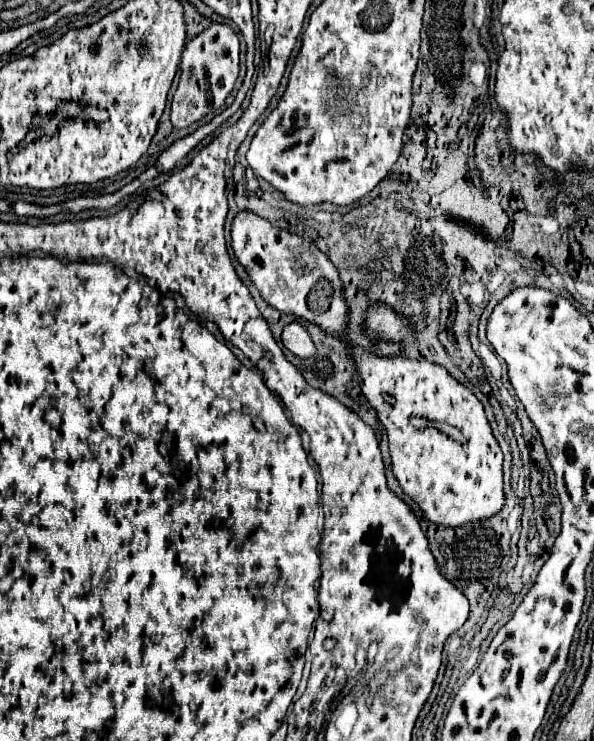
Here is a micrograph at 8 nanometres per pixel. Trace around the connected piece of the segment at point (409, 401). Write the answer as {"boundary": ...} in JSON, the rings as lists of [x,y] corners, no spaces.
{"boundary":[[[351,348],[351,352],[361,368],[361,392],[377,410],[377,416],[387,430],[393,474],[403,492],[419,506],[425,520],[437,526],[457,528],[499,514],[505,504],[503,452],[491,434],[483,404],[475,394],[439,364],[409,358],[379,358],[363,348]]]}

